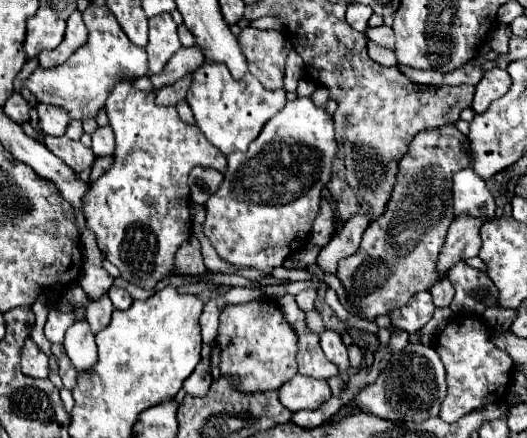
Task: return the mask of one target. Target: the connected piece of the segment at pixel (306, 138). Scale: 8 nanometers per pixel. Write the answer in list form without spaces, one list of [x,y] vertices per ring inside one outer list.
[[[308,97],[286,103],[250,143],[246,153],[234,151],[228,155],[228,171],[218,191],[206,201],[204,235],[212,241],[216,253],[234,267],[258,269],[270,275],[280,267],[288,255],[300,251],[312,229],[312,223],[320,211],[322,189],[330,181],[332,159],[336,157],[336,139],[330,115],[316,107]]]

